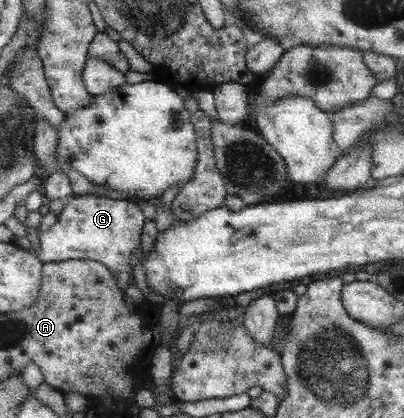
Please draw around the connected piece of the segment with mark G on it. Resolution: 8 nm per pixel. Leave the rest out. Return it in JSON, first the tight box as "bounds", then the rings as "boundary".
{"bounds":[34,194,144,290],"boundary":[[[86,194],[72,197],[59,214],[56,223],[39,235],[38,252],[34,254],[42,263],[62,263],[70,260],[96,260],[104,264],[115,276],[122,290],[132,283],[132,268],[141,248],[144,218],[140,206],[126,199],[107,198]]]}

